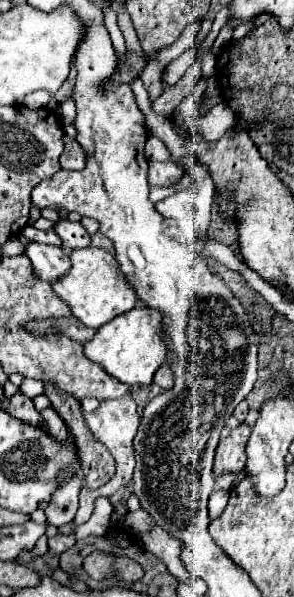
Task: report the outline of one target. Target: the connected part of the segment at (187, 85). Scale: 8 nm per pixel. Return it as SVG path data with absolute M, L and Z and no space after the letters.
M198 57L175 86L164 89L159 99L153 102L153 110L156 113L167 118L172 115L175 107L191 93L193 87L202 77L200 63L201 59Z

